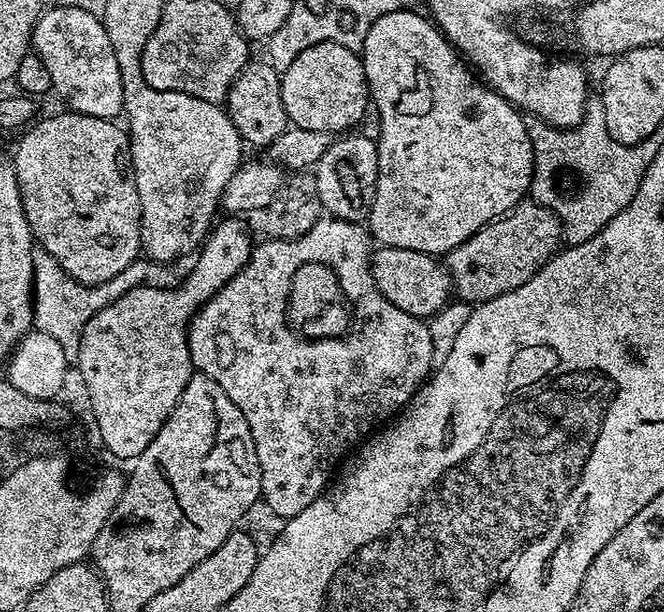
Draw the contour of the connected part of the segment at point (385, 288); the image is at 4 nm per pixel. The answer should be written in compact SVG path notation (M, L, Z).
M377 247L370 256L372 277L378 290L391 304L398 306L411 316L431 318L449 303L448 295L453 295L452 280L445 265L437 257L428 256L418 250Z

